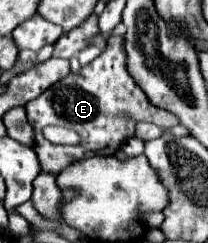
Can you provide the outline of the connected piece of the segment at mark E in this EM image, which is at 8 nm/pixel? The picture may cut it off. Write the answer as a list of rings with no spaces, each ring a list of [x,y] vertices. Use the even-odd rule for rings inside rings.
[[[112,35],[106,39],[106,49],[92,63],[82,67],[78,73],[70,73],[60,79],[56,85],[46,89],[40,97],[26,105],[28,121],[36,131],[36,155],[40,157],[42,171],[60,173],[66,165],[88,159],[92,155],[114,155],[126,139],[134,135],[134,125],[138,121],[150,121],[162,127],[178,125],[178,119],[156,105],[152,105],[142,91],[142,87],[134,81],[134,77],[126,69],[126,51],[124,37]],[[122,115],[130,115],[130,119]],[[46,125],[62,125],[80,135],[78,145],[54,145],[44,139],[42,129]]]

